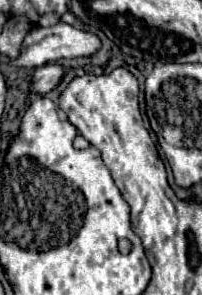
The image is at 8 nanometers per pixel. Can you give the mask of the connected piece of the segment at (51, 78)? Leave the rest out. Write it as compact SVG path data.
M50 63L50 65L42 65L34 71L32 75L32 83L30 83L30 89L38 95L46 95L50 93L58 81L62 79L62 73L64 73L64 67L60 63Z

